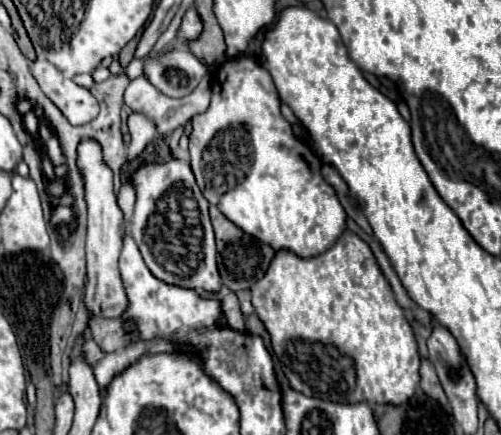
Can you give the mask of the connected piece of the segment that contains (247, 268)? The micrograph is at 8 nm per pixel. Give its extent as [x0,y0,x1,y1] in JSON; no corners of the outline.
[210,205,274,291]

